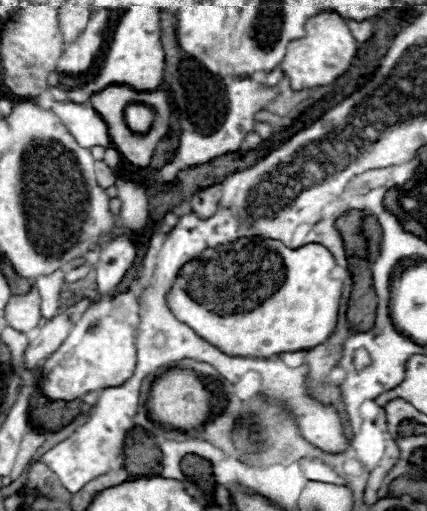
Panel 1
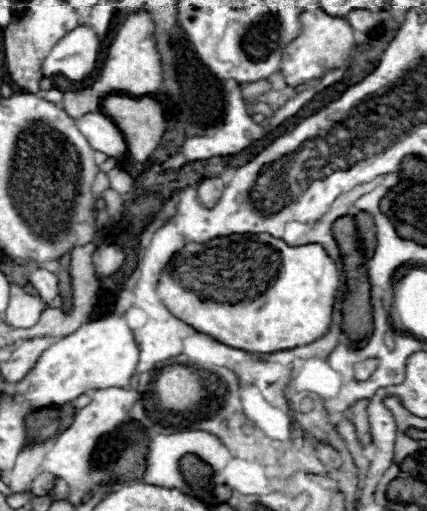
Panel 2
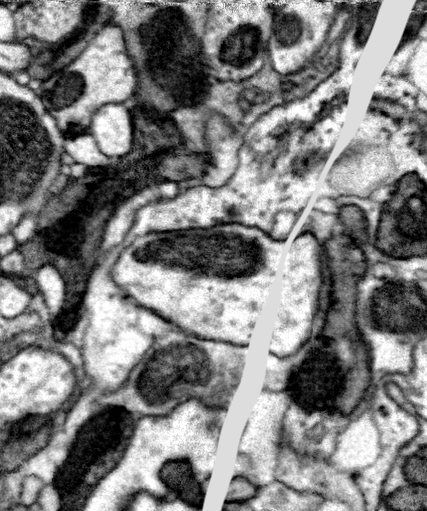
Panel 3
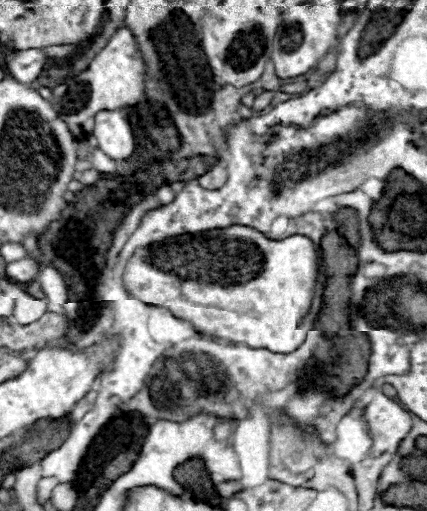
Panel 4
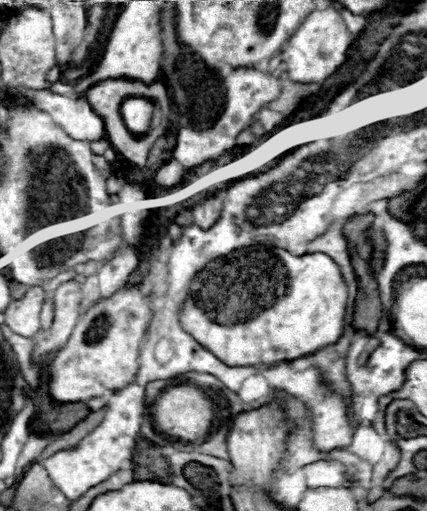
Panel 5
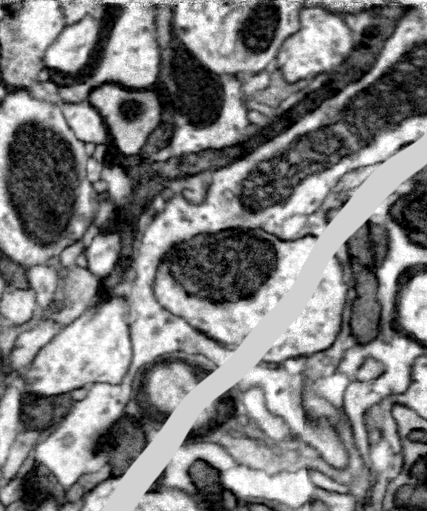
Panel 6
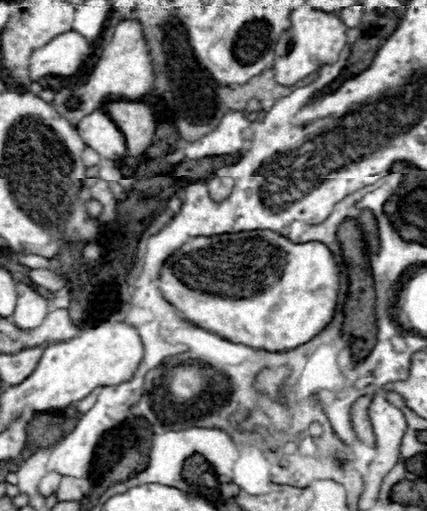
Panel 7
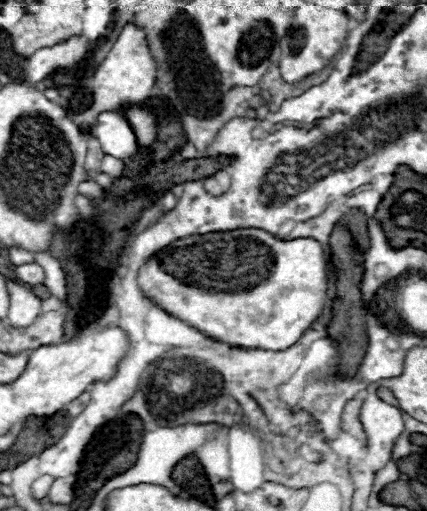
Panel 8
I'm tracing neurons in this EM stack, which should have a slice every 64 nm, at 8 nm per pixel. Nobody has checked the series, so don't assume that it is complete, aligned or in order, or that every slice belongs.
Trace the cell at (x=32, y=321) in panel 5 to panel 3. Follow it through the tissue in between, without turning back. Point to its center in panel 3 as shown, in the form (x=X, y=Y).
(x=11, y=300)

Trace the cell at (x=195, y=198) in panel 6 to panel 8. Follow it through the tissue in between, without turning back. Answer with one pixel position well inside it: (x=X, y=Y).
(x=218, y=184)

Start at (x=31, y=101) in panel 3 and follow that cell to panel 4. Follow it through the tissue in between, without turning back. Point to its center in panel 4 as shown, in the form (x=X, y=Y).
(x=18, y=160)

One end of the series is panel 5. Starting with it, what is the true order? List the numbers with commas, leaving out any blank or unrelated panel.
5, 1, 6, 2, 7, 8, 4, 3

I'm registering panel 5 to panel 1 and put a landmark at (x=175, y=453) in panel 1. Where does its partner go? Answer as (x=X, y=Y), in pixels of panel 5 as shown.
(x=179, y=462)

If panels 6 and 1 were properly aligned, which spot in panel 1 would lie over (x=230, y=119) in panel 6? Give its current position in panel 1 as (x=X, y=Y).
(x=236, y=125)

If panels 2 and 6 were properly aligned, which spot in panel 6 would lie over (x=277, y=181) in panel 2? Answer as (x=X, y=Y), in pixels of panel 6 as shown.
(x=271, y=176)

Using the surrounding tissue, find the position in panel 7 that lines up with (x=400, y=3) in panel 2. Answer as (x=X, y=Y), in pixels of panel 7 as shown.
(x=393, y=3)

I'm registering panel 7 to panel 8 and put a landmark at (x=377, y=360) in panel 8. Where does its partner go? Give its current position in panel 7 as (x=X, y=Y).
(x=384, y=360)

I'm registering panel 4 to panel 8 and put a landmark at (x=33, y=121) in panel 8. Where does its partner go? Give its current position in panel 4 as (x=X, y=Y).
(x=27, y=121)

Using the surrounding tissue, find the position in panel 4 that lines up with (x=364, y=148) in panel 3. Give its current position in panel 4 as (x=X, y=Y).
(x=352, y=146)

